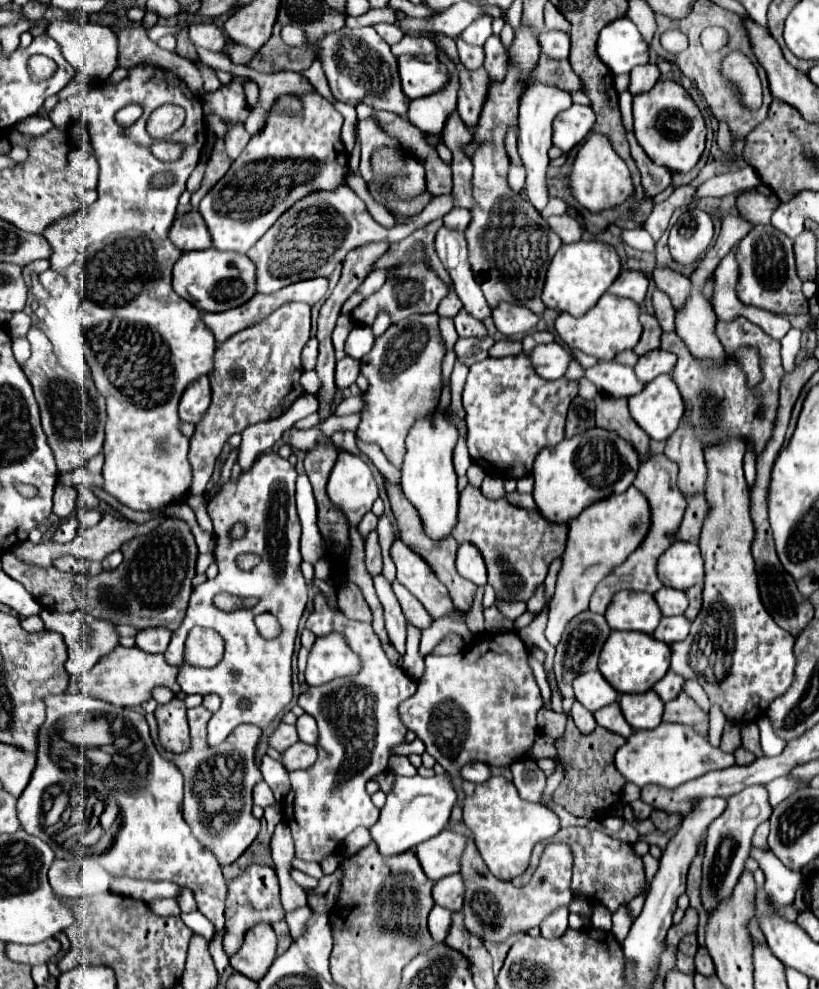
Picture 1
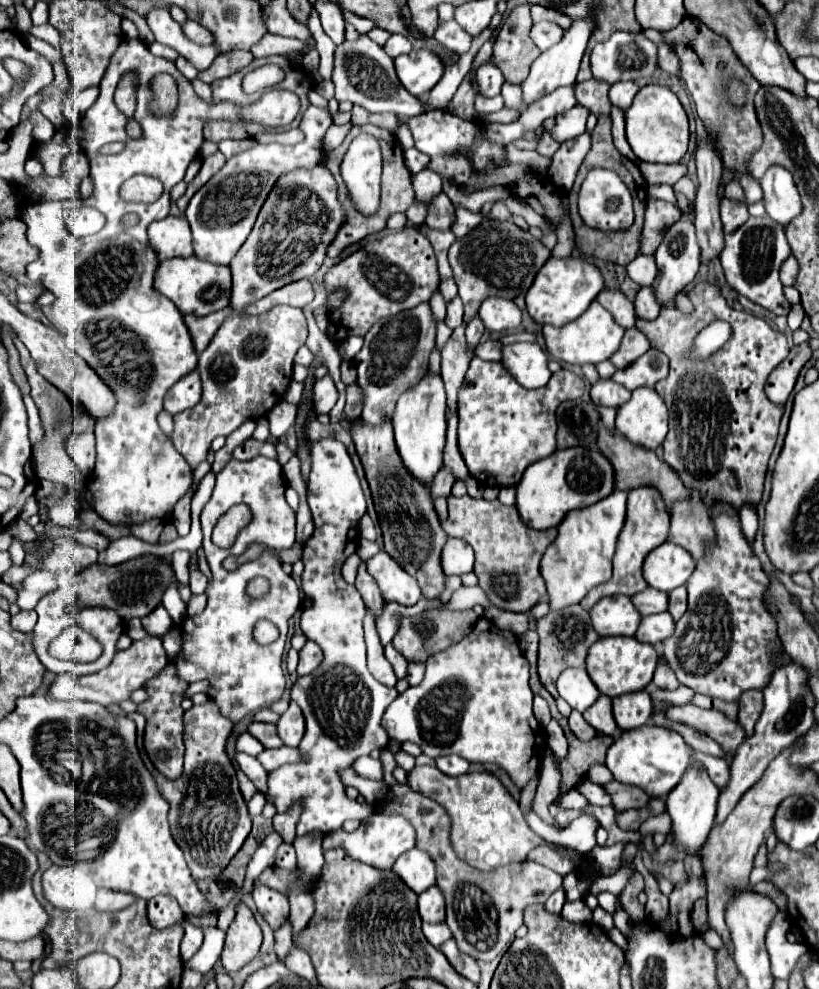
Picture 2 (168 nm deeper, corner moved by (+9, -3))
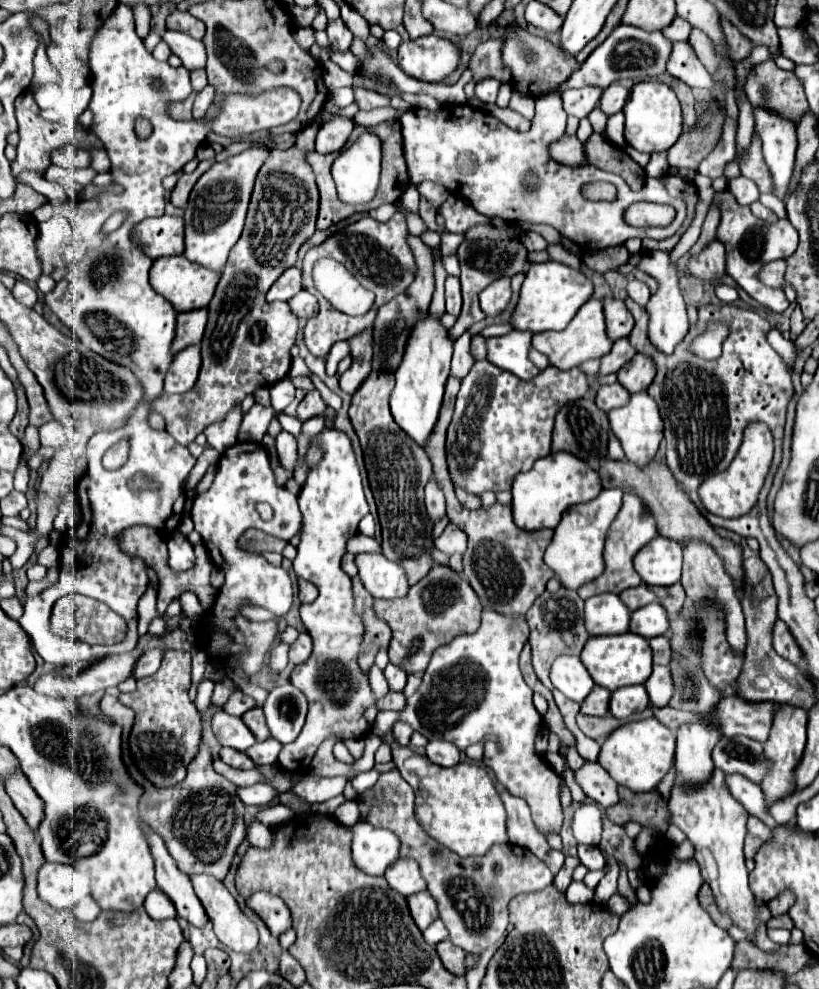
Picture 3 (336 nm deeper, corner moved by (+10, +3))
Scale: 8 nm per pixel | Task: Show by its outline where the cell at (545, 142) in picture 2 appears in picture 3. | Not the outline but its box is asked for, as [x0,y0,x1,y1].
[483,104,531,132]

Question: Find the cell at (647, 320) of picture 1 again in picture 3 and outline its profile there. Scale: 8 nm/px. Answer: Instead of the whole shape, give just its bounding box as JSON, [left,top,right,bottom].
[598,338,636,376]

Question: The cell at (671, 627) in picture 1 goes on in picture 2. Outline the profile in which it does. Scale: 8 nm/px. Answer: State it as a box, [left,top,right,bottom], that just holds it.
[635,612,675,644]

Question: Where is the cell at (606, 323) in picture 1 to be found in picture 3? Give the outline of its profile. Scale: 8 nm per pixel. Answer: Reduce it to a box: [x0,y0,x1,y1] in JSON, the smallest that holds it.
[532,298,612,370]

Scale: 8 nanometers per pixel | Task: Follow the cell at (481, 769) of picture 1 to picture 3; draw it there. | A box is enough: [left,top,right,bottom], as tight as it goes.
[426,740,460,766]

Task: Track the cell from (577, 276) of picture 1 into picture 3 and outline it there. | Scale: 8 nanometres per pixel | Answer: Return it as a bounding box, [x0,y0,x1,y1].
[510,260,592,334]

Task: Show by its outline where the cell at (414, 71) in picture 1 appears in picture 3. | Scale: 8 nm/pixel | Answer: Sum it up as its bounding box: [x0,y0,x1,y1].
[398,36,462,82]

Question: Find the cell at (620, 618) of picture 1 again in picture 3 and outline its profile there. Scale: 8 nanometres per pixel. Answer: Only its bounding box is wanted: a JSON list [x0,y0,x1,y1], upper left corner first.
[584,594,630,636]

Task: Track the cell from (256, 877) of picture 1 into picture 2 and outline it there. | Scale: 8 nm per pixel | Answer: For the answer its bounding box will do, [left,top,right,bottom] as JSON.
[253,886,289,930]

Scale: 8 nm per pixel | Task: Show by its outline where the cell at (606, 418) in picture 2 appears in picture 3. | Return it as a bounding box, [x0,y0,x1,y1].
[608,431,625,460]

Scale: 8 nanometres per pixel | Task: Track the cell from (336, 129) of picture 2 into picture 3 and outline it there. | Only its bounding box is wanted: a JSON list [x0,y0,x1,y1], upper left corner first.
[354,107,403,127]

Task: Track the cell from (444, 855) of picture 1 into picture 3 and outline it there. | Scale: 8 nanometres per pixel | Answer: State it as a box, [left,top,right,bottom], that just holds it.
[384,860,426,896]

